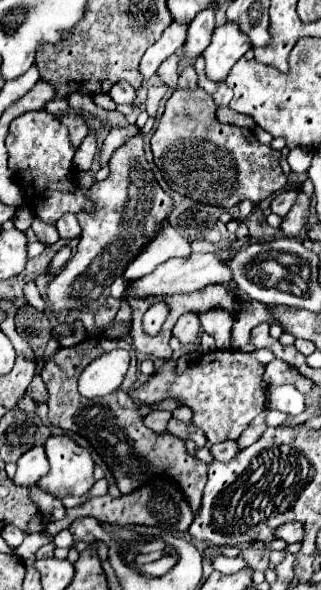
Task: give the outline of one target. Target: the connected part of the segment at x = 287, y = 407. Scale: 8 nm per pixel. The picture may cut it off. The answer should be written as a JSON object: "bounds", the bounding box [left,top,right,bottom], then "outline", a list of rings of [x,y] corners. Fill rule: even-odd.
{"bounds":[268,385,304,415],"outline":[[[294,385],[272,387],[268,393],[268,409],[278,409],[288,415],[300,415],[304,411],[304,395]]]}

